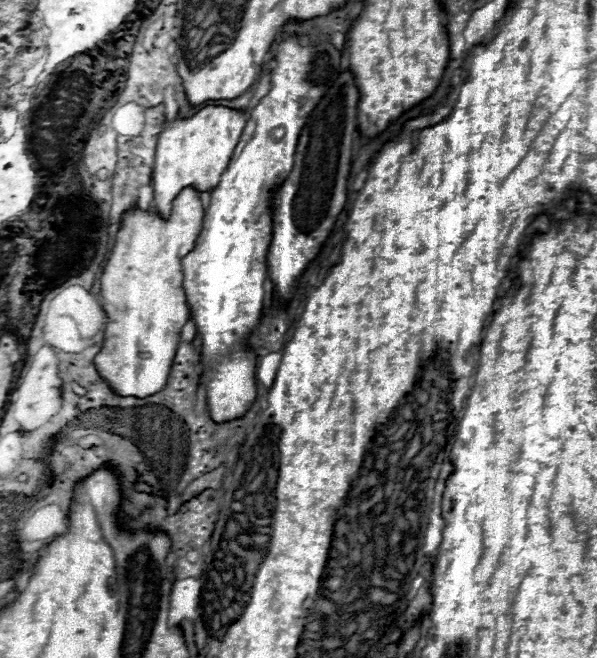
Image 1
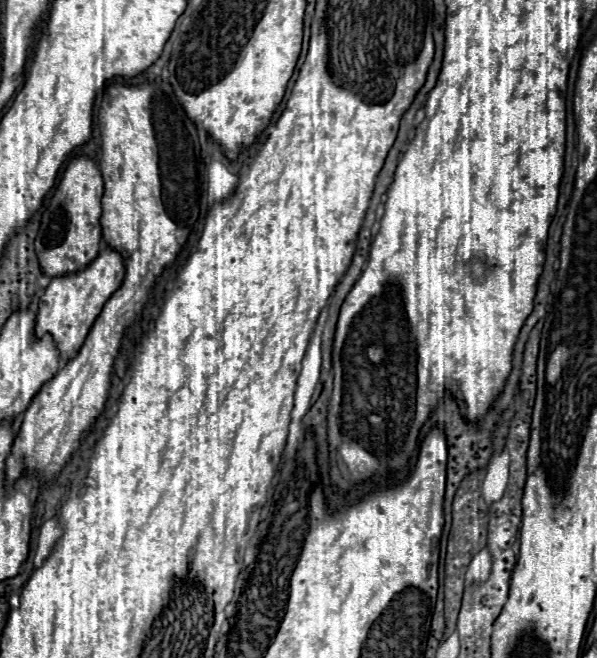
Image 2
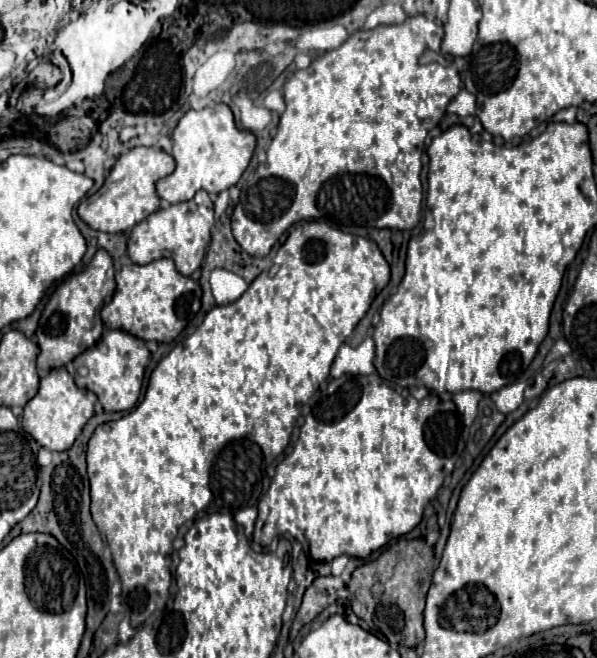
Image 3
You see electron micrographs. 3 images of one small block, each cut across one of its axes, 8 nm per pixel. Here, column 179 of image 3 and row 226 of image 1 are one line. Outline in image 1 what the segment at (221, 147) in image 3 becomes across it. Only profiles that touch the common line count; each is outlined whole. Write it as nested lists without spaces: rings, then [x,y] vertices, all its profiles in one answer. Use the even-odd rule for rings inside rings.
[[[184,188],[172,208],[170,220],[134,210],[122,222],[110,260],[102,274],[100,302],[108,316],[102,350],[94,366],[118,396],[152,396],[168,384],[168,374],[180,344],[180,330],[190,312],[184,296],[182,258],[192,252],[204,222],[200,194]]]

